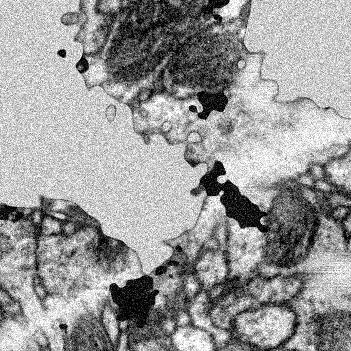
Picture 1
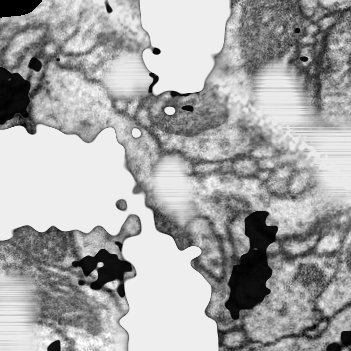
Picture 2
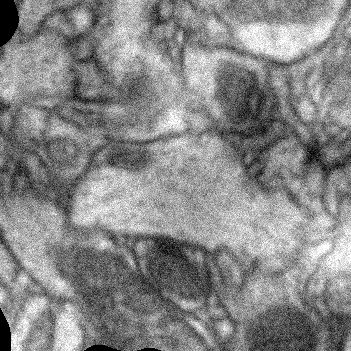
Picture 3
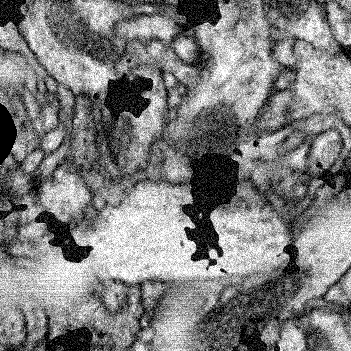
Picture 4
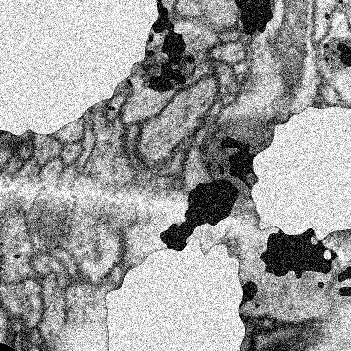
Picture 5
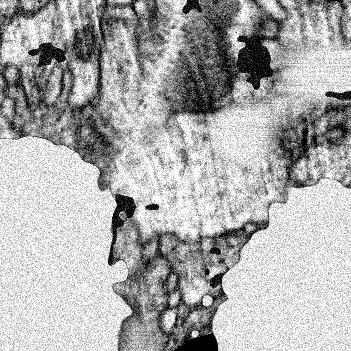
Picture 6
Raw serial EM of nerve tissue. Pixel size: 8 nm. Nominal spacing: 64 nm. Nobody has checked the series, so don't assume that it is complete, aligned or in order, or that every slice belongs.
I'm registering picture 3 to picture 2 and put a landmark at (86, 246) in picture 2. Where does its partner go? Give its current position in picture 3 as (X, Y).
(149, 224)

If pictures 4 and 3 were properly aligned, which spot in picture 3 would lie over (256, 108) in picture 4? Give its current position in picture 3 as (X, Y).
(105, 74)

